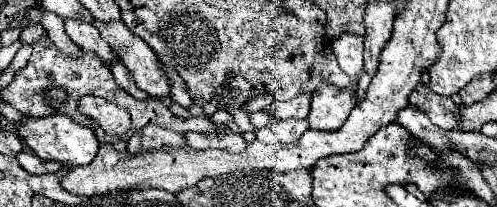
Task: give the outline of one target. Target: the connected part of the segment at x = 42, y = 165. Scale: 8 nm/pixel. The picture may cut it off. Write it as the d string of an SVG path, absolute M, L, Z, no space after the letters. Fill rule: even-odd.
M21 151L21 153L17 155L17 161L19 161L19 165L21 165L25 171L29 171L29 173L55 173L55 171L59 171L59 167L61 167L61 163L43 161L43 159L39 159L37 155L27 153L27 151Z

